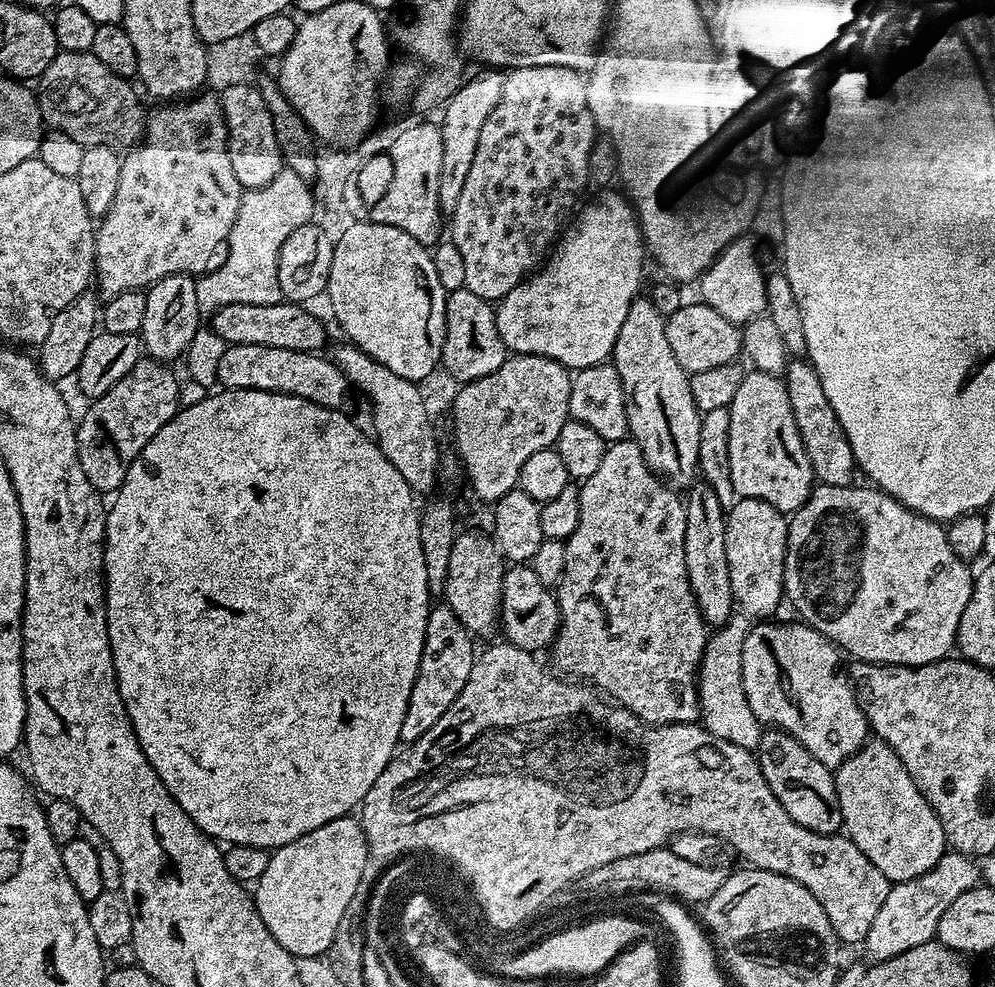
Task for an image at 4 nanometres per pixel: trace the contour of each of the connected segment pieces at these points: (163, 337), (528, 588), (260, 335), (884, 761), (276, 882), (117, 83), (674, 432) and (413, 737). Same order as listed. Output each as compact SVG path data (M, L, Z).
M174 274L162 278L147 289L146 314L142 318L139 337L142 348L153 360L178 361L185 355L196 332L201 331L202 313L198 306L196 280L188 274Z
M512 566L504 573L502 602L500 603L500 624L503 639L533 654L547 649L560 630L560 602L557 593L542 586L538 574L531 566Z
M291 302L254 306L253 304L235 304L222 306L217 312L211 313L210 331L225 340L227 345L241 344L242 346L274 346L282 350L298 350L299 352L319 353L324 344L325 321L319 320L308 313L304 306Z
M869 739L835 769L843 831L882 870L889 882L901 884L926 874L946 851L942 822L910 778L902 758L884 740Z
M351 815L326 822L326 826L318 826L318 830L275 849L268 857L266 874L254 885L254 899L266 930L274 934L278 946L297 958L323 957L346 906L368 872L368 860L364 827Z
M57 51L56 56L38 77L40 115L45 125L70 134L74 142L89 148L110 146L128 150L146 135L146 116L140 96L132 89L131 79L114 74L98 62L91 52Z
M637 295L636 301L630 306L626 314L626 322L622 322L622 330L618 330L617 342L613 346L610 360L615 364L622 378L631 439L636 441L646 462L661 480L677 490L691 488L697 483L700 471L698 430L702 414L696 408L694 398L690 394L689 373L684 372L682 366L678 366L678 358L674 358L674 350L670 350L670 338L666 338L666 317L657 310L654 302L647 295Z
M440 602L438 606L429 607L426 622L426 638L422 646L422 658L418 666L418 674L414 678L414 690L410 690L410 702L406 710L406 718L402 720L401 741L405 745L418 742L422 734L426 734L454 706L458 694L462 694L462 686L470 678L472 664L476 661L478 648L475 648L471 632L458 622L458 614L450 610L447 604Z

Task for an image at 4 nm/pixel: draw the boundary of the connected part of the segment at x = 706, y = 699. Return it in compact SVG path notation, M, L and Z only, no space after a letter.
M733 614L722 627L709 635L704 645L704 656L700 659L698 687L703 727L726 742L734 742L734 746L756 750L760 746L762 725L758 718L754 718L754 710L750 710L750 702L746 702L746 690L742 686L742 646L746 646L749 627L749 617Z

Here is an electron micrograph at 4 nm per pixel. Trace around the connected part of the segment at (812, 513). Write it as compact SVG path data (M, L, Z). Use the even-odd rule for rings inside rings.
M817 483L808 496L808 501L791 513L788 520L788 545L784 559L784 591L787 603L796 607L801 621L808 627L821 632L826 639L835 644L837 649L856 656L857 661L865 664L905 664L914 666L929 664L935 660L943 660L949 655L948 651L956 648L958 626L962 622L962 610L966 610L966 602L970 602L970 594L974 583L973 569L954 550L950 550L948 533L943 523L920 516L904 504L899 504L895 498L888 496L875 486L856 488L852 484L846 486L830 486Z

